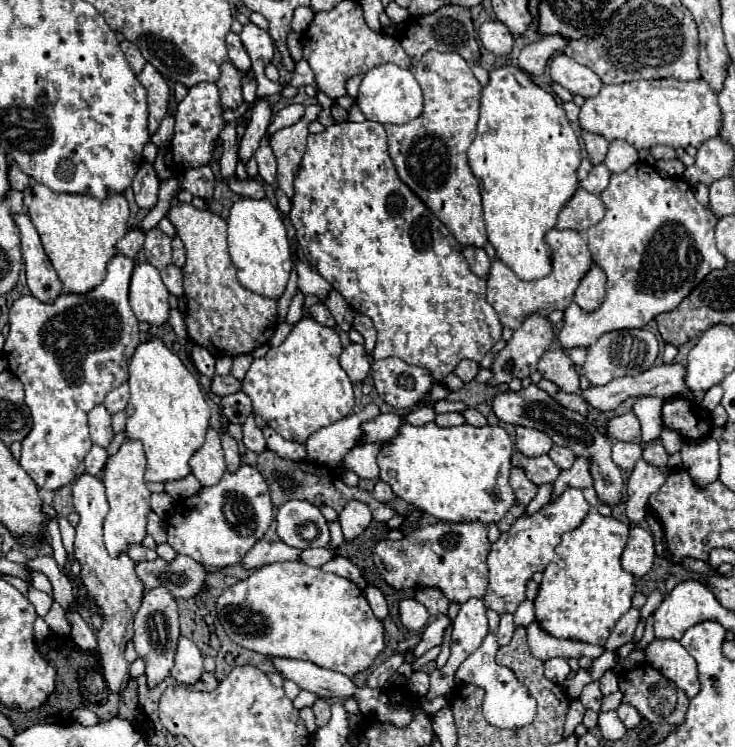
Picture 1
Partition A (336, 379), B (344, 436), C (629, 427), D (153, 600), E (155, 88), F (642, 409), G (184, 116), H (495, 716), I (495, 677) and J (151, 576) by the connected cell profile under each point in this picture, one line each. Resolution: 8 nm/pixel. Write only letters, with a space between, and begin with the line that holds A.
A
B
C
D
E
F
G
H I
J

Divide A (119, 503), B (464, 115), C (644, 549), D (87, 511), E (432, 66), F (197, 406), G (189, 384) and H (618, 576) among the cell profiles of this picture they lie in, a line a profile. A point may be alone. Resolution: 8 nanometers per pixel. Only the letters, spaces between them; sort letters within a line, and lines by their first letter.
A
B E
C
D
F G
H

